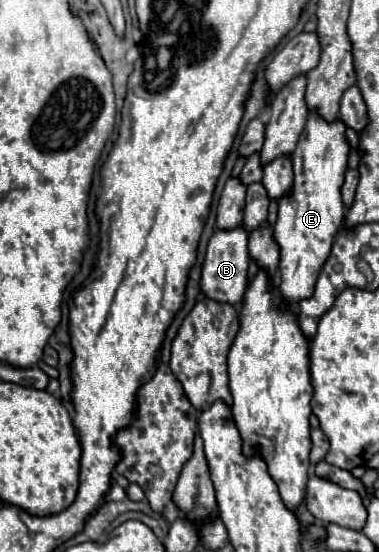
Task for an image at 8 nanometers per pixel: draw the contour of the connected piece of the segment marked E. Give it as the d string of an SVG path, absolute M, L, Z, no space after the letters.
M310 111L306 127L300 141L292 153L294 183L288 195L280 197L278 219L274 225L274 237L280 245L280 273L282 283L278 287L284 301L300 301L314 293L314 283L318 271L330 255L330 247L338 229L344 223L344 203L340 197L342 179L348 167L350 145L346 139L346 125L336 121L326 121L318 111Z

